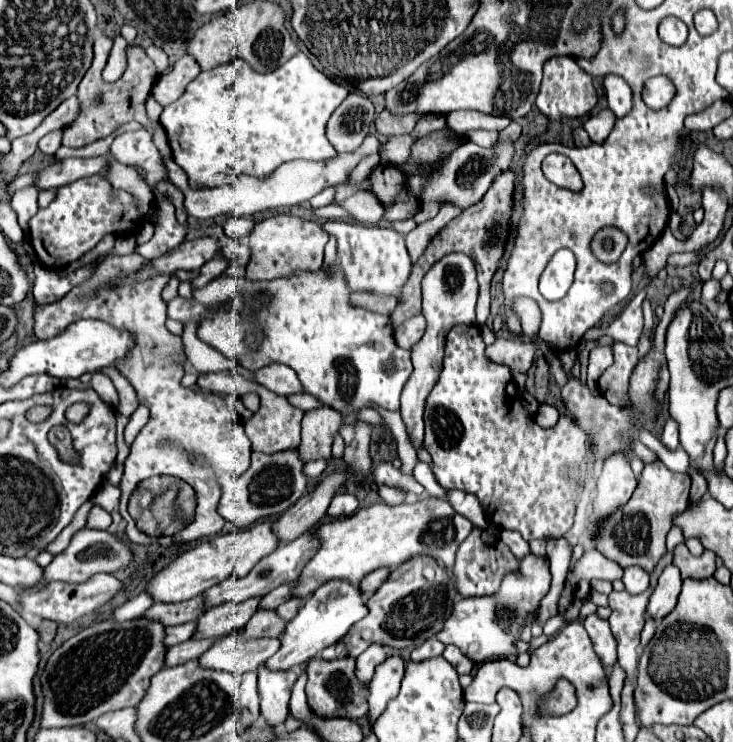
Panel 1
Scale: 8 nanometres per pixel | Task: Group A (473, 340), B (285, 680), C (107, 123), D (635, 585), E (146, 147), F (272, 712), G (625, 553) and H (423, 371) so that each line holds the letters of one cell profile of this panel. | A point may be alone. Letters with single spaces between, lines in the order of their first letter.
A
B F
C
D
E
G
H

